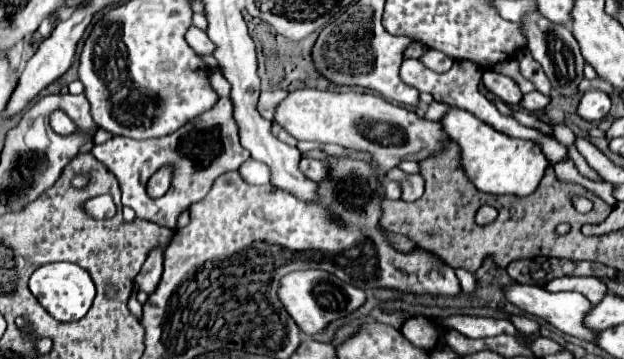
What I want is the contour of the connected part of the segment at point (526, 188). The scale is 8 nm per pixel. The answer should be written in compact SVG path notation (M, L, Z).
M451 108L439 122L443 126L443 132L459 144L461 168L477 190L487 194L529 196L537 188L549 162L545 160L541 148L535 142L505 136L489 124L475 118L471 112L459 108Z

